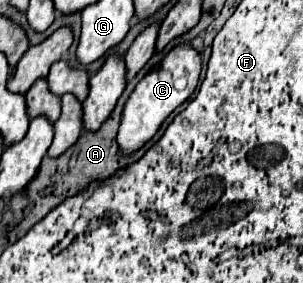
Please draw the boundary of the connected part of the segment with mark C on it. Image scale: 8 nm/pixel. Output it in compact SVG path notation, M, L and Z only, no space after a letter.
M183 44L183 46L173 48L173 52L169 52L163 58L161 66L151 70L137 84L137 88L133 90L133 94L129 96L129 100L125 104L121 128L117 134L117 144L119 144L121 156L131 156L157 134L157 130L165 122L165 118L195 92L199 74L201 74L201 56L191 48L191 44Z

